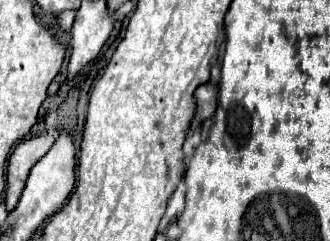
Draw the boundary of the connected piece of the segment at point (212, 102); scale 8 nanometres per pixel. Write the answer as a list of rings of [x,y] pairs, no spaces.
[[[203,84],[197,88],[195,92],[197,98],[197,112],[195,112],[195,120],[191,124],[191,130],[197,130],[205,120],[209,120],[215,110],[217,110],[217,84]]]

